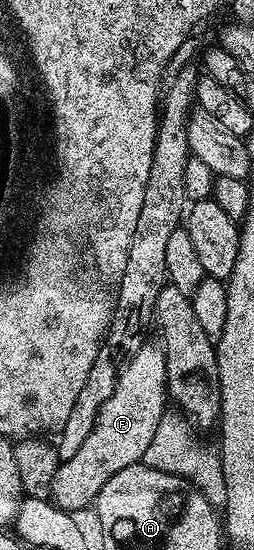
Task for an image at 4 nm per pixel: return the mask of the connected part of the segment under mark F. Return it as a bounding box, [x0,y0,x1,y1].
[50,343,169,511]

